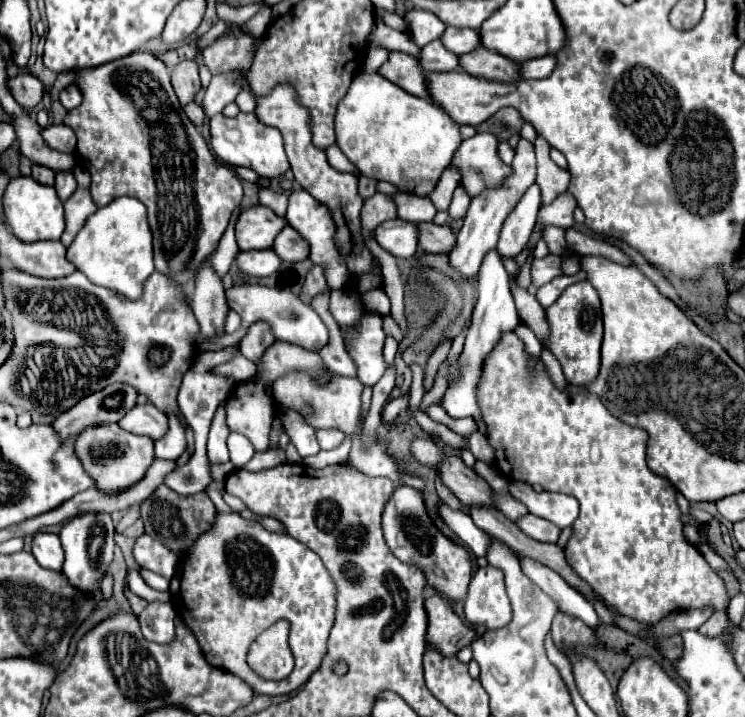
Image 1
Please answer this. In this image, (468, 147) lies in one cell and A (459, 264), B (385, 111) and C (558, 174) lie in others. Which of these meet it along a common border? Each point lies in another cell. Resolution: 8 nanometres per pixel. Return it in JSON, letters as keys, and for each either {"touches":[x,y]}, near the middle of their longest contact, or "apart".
{"A":{"touches":[495,187]},"B":{"touches":[453,153]},"C":"apart"}

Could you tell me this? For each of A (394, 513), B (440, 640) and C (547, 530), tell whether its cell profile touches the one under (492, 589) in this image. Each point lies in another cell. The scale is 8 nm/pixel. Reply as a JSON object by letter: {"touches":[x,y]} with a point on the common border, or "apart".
{"A":{"touches":[468,588]},"B":{"touches":[469,624]},"C":"apart"}

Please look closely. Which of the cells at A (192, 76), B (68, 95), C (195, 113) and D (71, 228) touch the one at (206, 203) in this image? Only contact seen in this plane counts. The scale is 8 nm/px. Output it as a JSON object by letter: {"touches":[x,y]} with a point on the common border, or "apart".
{"A":{"touches":[174,90]},"B":{"touches":[78,106]},"C":{"touches":[189,119]},"D":{"touches":[91,197]}}

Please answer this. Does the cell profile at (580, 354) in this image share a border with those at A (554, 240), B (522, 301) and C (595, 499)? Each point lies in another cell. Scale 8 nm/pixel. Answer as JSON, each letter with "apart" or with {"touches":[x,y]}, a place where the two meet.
{"A":"apart","B":{"touches":[547,324]},"C":{"touches":[577,385]}}

